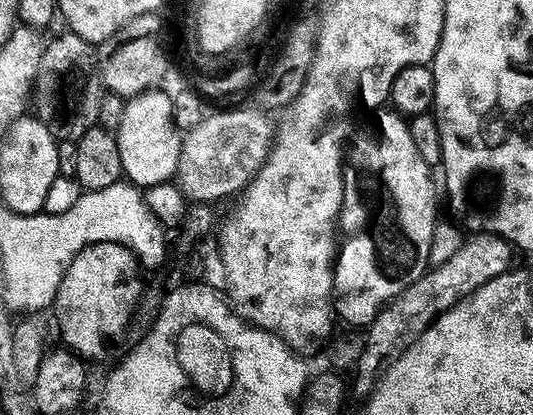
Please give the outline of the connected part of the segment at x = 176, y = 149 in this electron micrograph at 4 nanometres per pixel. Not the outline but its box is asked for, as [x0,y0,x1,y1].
[116,92,183,187]

